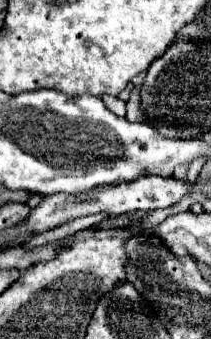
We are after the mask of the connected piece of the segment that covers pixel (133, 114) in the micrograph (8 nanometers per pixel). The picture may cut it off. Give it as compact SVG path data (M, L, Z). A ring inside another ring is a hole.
M139 87L133 89L131 99L127 103L127 119L129 121L143 121L143 111L139 107Z

